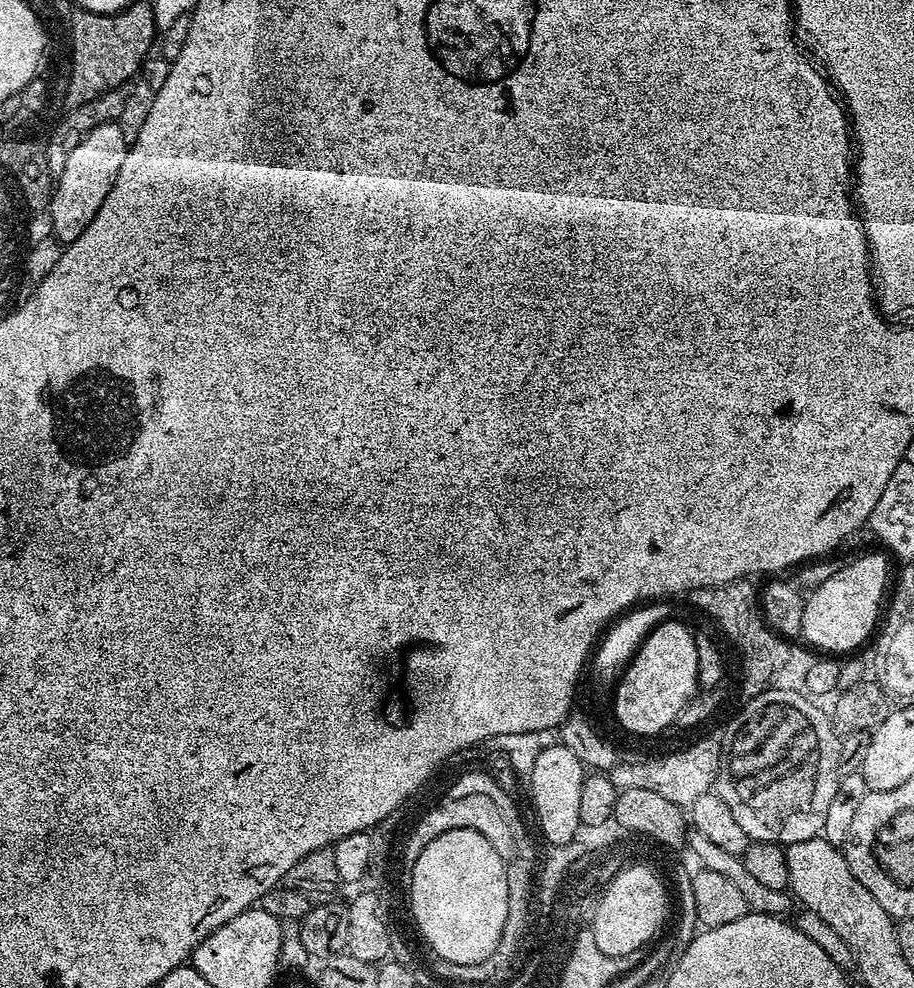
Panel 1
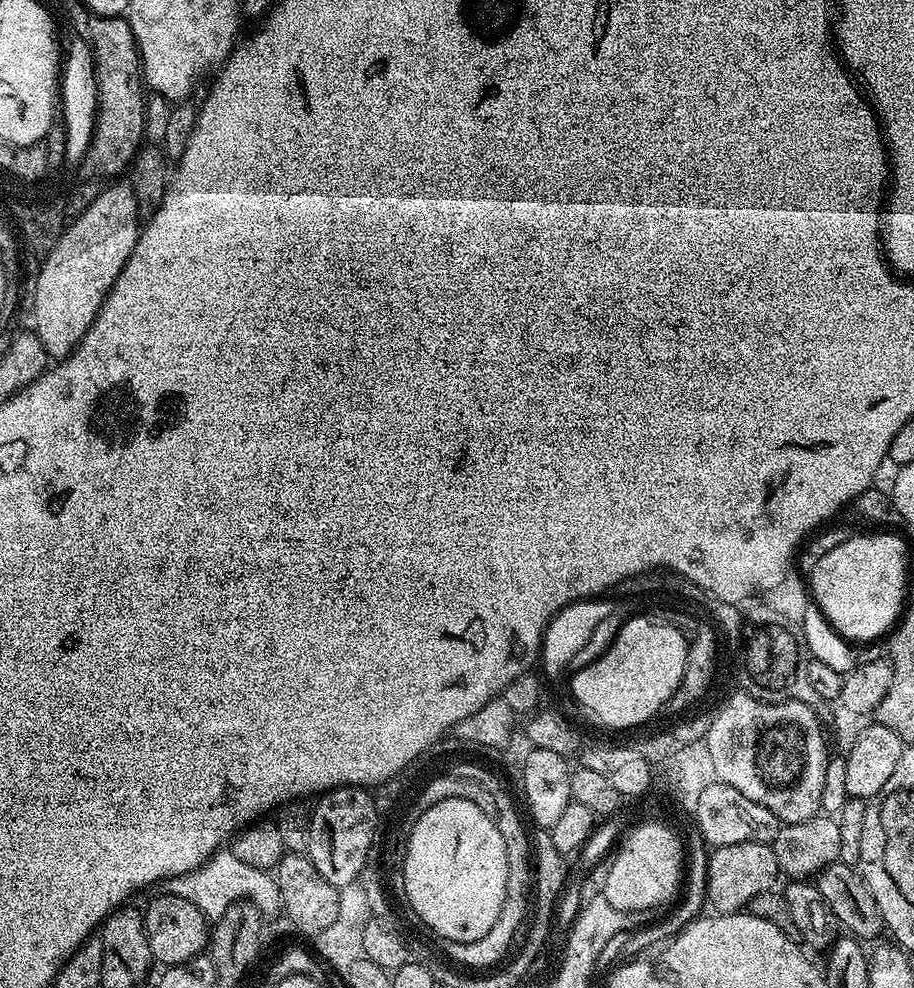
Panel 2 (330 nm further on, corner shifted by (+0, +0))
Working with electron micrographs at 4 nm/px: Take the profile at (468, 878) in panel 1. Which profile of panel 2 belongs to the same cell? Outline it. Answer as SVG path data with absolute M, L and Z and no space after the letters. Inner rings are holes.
M450 798L446 802L438 802L438 806L430 806L426 814L418 816L408 833L403 865L409 905L434 934L454 942L474 942L490 934L490 926L494 926L498 910L502 910L502 902L506 898L506 842L502 842L494 822L482 810L478 810L474 802Z

